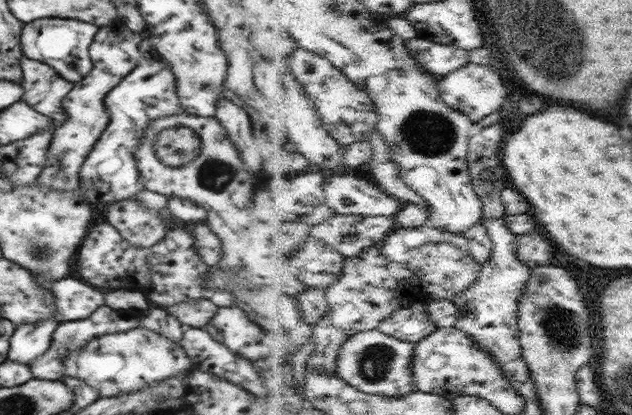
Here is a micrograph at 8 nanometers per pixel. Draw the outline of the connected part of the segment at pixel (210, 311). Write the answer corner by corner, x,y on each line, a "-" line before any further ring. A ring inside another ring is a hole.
206,298
187,300
165,308
169,314
173,314
181,324
204,328
205,324
215,316
218,306

